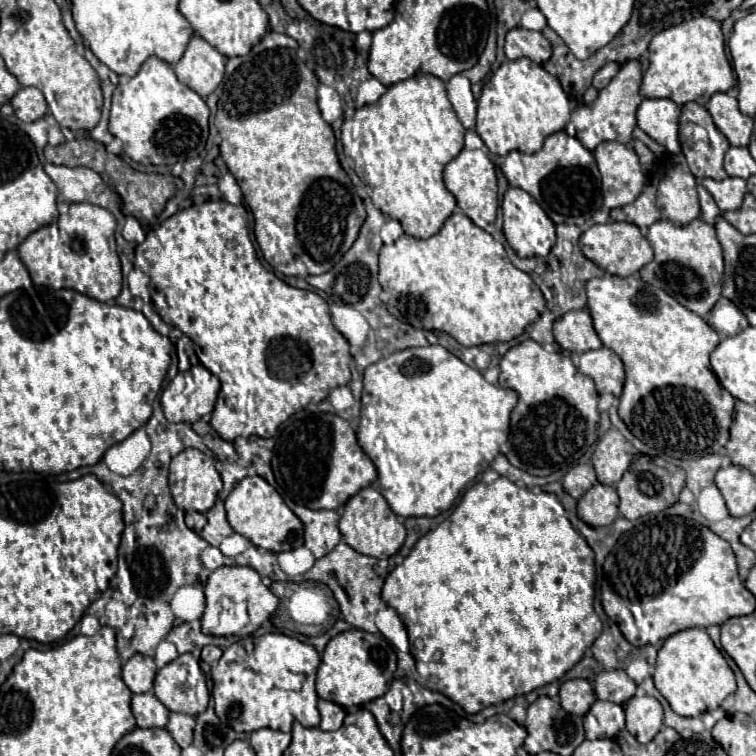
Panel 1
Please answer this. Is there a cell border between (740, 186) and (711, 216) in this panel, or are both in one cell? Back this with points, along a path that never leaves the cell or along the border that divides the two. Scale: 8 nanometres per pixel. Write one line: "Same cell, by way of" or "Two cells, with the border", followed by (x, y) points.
Two cells, with the border (700, 183), (703, 185), (703, 188), (706, 189), (706, 191), (710, 193), (710, 195), (714, 198), (716, 205), (718, 205), (718, 207), (723, 212)

